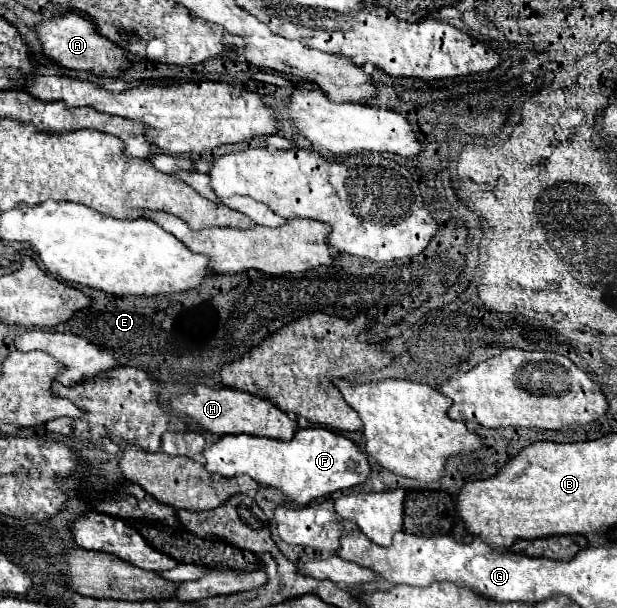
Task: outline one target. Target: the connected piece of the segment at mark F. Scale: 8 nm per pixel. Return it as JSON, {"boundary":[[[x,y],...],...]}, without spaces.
{"boundary":[[[299,428],[289,442],[259,438],[259,436],[221,436],[217,442],[203,450],[205,470],[233,478],[239,474],[251,476],[257,484],[275,488],[293,506],[307,506],[311,500],[329,496],[337,490],[353,488],[367,480],[367,456],[345,436],[327,428]]]}

